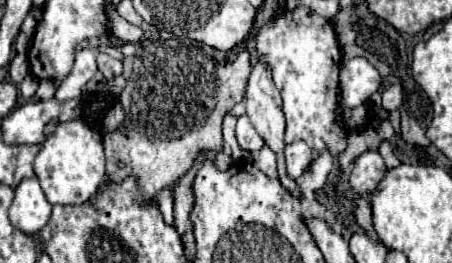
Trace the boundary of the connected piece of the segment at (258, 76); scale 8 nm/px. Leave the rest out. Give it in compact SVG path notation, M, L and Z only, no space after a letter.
M257 61L257 63L253 65L253 69L251 69L249 83L247 83L247 93L245 93L245 105L247 105L247 117L249 117L251 125L255 127L255 131L265 139L265 143L267 143L267 145L277 153L277 157L279 157L279 179L281 179L281 183L283 183L289 191L297 193L297 183L287 177L285 167L283 167L285 115L283 115L283 111L281 111L281 95L279 95L277 87L275 87L275 83L273 83L273 79L271 79L269 67L265 67L263 61Z

